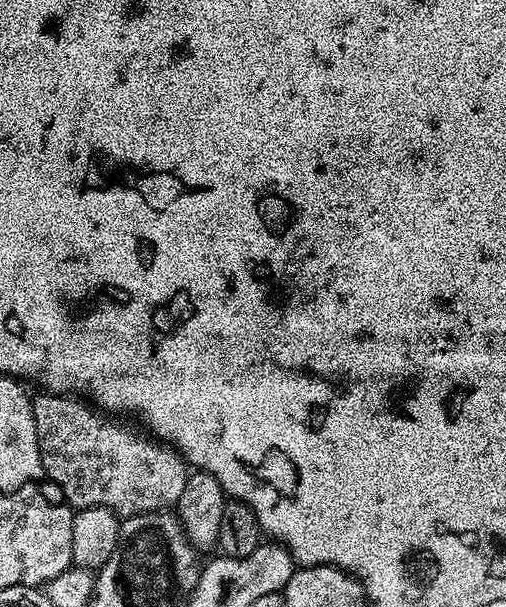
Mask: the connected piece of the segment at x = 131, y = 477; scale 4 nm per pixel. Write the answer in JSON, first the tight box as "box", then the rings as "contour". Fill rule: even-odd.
{"box":[32,391,190,519],"contour":[[[47,391],[37,394],[32,397],[32,410],[34,427],[38,431],[38,451],[42,455],[44,477],[60,488],[61,495],[65,497],[61,498],[73,510],[106,507],[114,511],[117,517],[127,519],[140,513],[168,511],[178,505],[179,495],[185,490],[190,469],[171,445],[153,439],[139,428],[136,430],[128,425],[115,425],[112,422],[115,420],[107,412],[79,396]]]}

